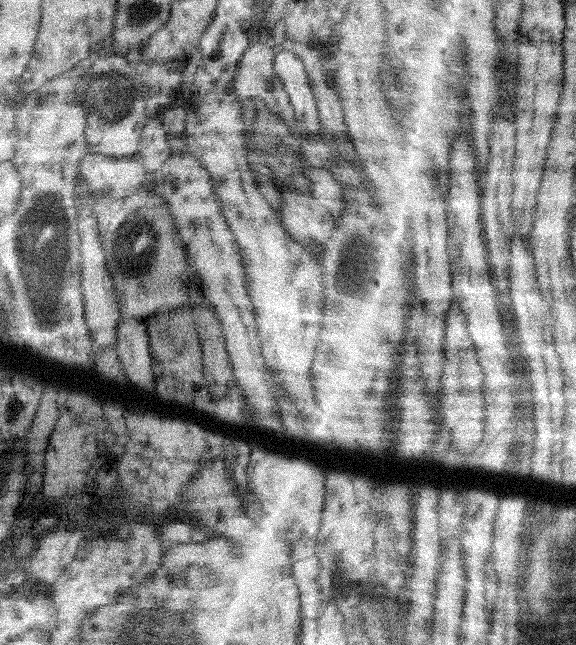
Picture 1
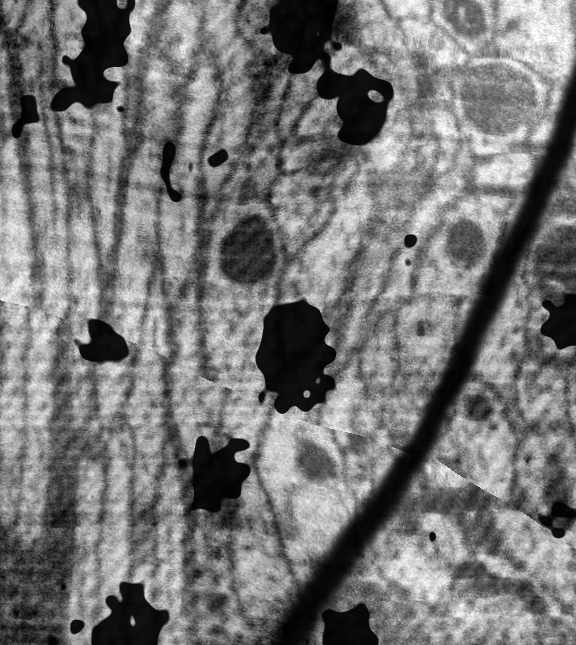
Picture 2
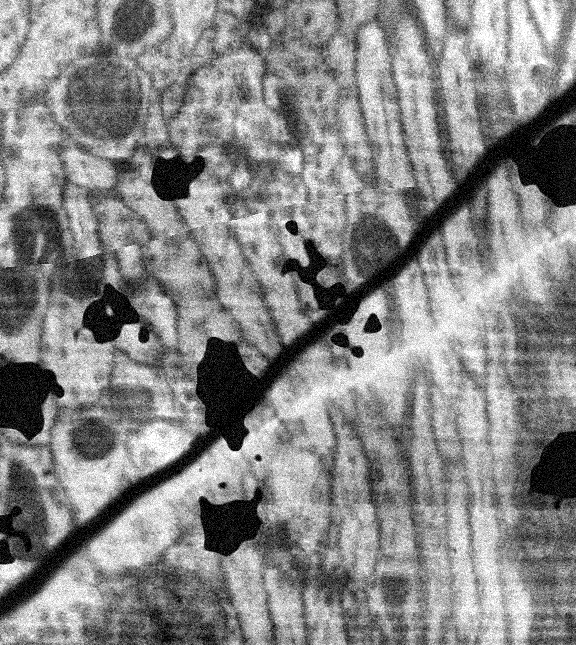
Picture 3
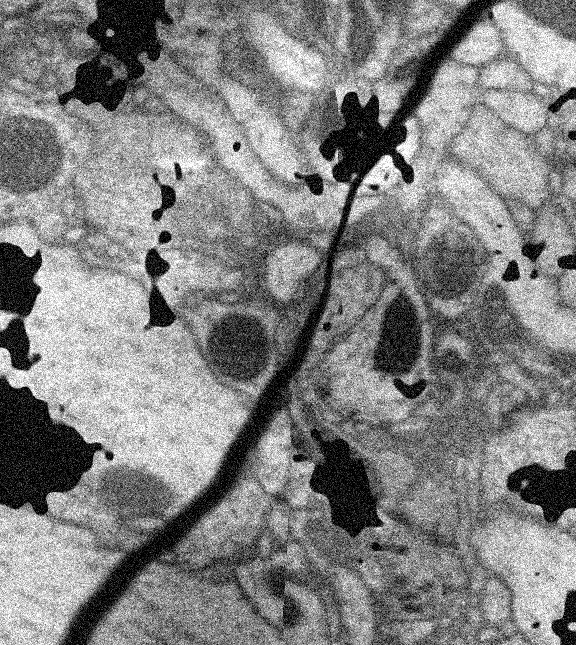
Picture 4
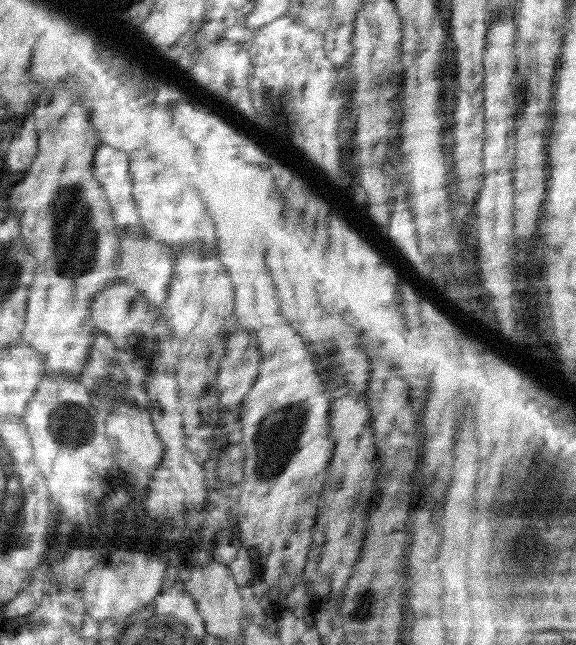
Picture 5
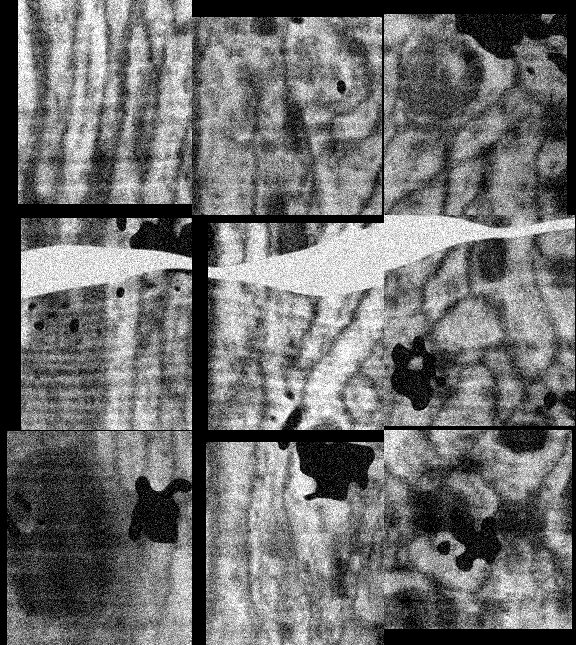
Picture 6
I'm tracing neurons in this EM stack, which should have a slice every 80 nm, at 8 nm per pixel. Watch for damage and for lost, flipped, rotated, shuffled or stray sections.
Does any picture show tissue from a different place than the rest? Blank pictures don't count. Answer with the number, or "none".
4

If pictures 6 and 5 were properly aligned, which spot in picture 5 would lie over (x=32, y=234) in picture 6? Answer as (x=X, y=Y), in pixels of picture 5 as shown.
(x=534, y=237)

